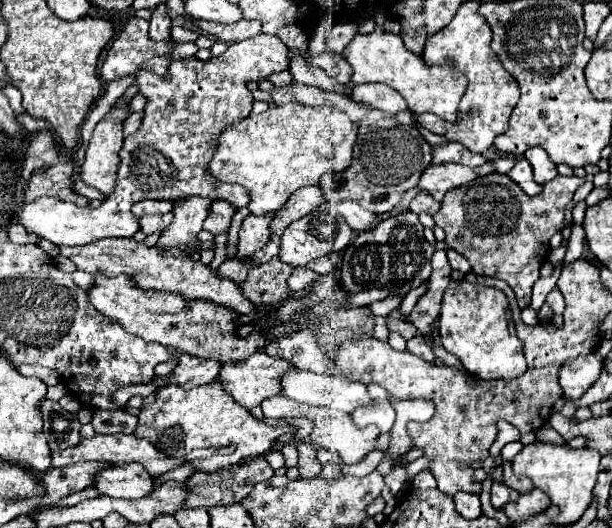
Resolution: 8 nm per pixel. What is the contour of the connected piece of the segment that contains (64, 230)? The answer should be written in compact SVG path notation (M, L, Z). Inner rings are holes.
M129 19L113 41L101 67L101 77L105 81L137 73L135 85L139 87L139 93L147 97L143 123L135 135L125 137L121 149L117 189L97 209L79 207L53 197L41 197L33 203L25 203L21 223L39 239L47 239L55 245L87 245L103 237L133 237L139 231L139 223L135 221L131 207L141 199L175 201L189 195L201 195L225 199L235 207L249 205L249 193L245 187L219 183L217 177L211 177L209 157L213 157L213 149L217 149L219 133L223 133L227 125L249 117L253 109L253 97L245 83L263 81L265 75L285 71L289 67L289 49L275 35L257 35L229 45L223 55L213 57L211 61L173 61L169 65L169 75L163 79L157 73L143 71L139 65L151 57L169 55L175 43L155 43L151 41L147 29L149 23L145 19Z

